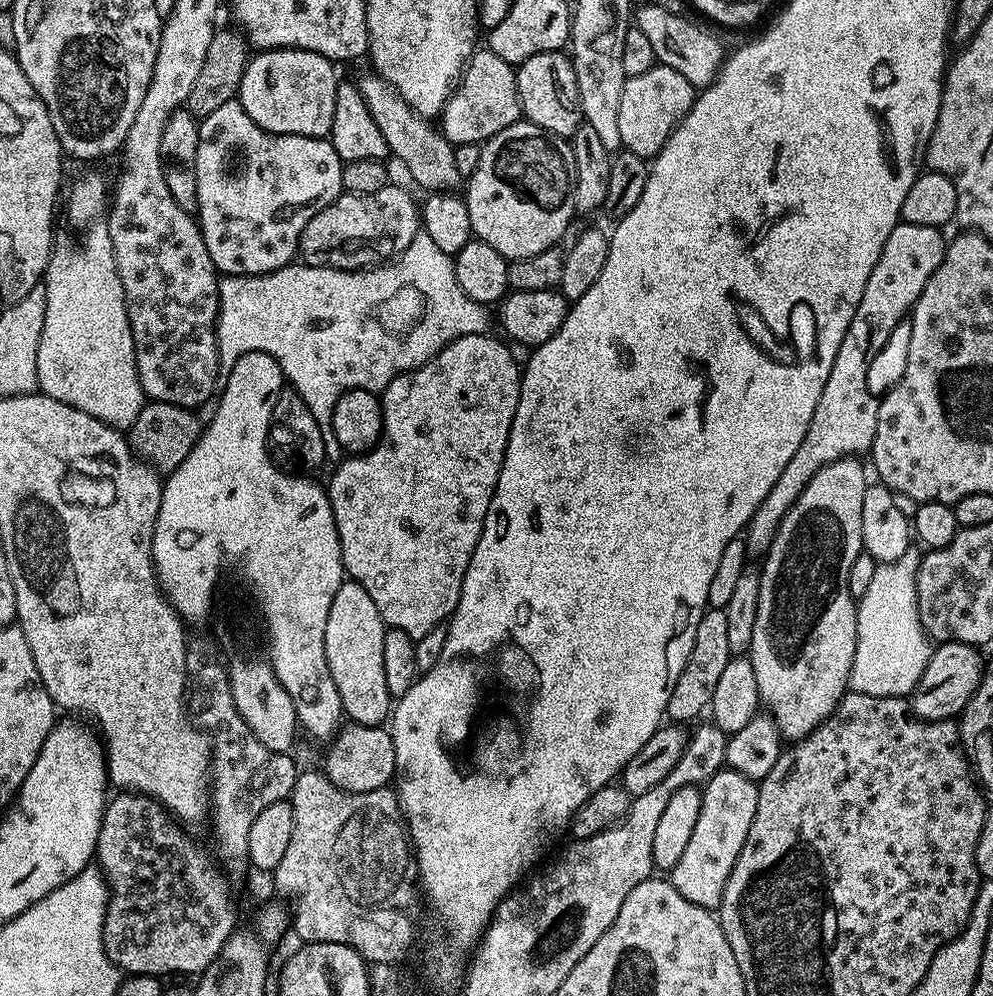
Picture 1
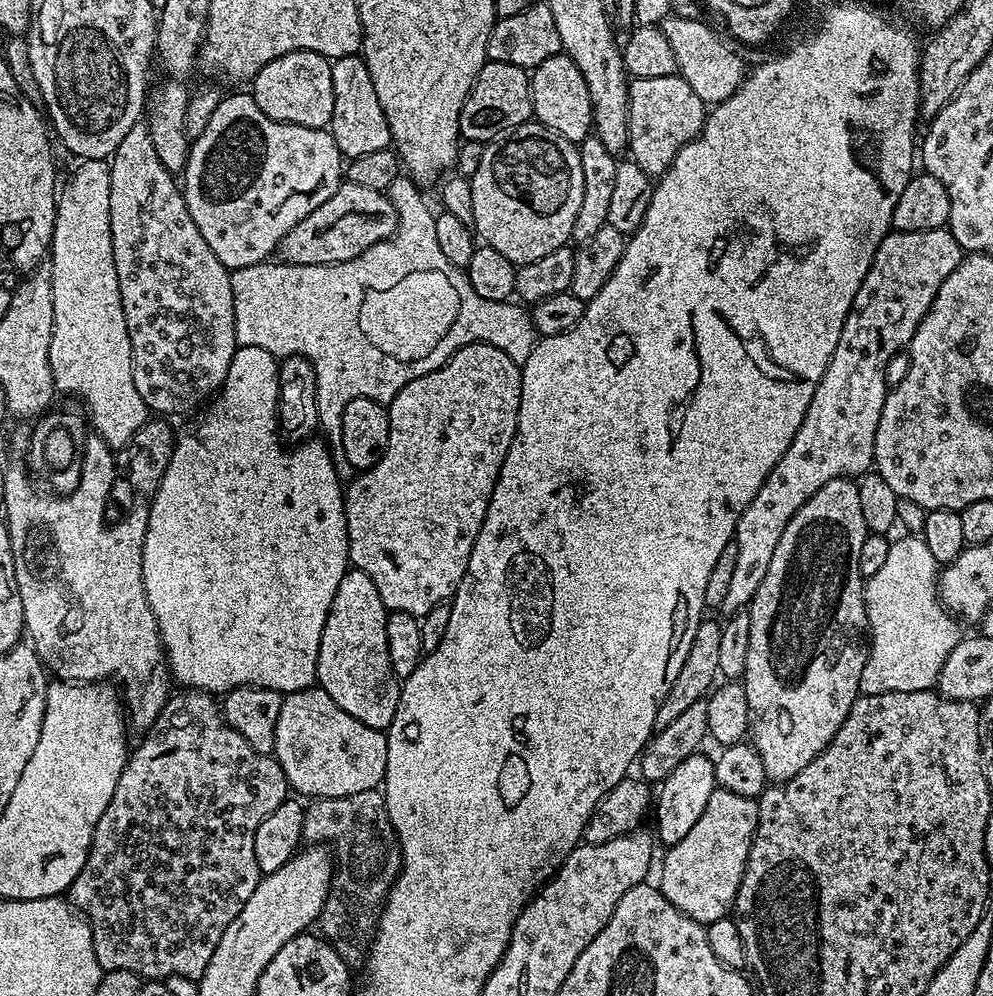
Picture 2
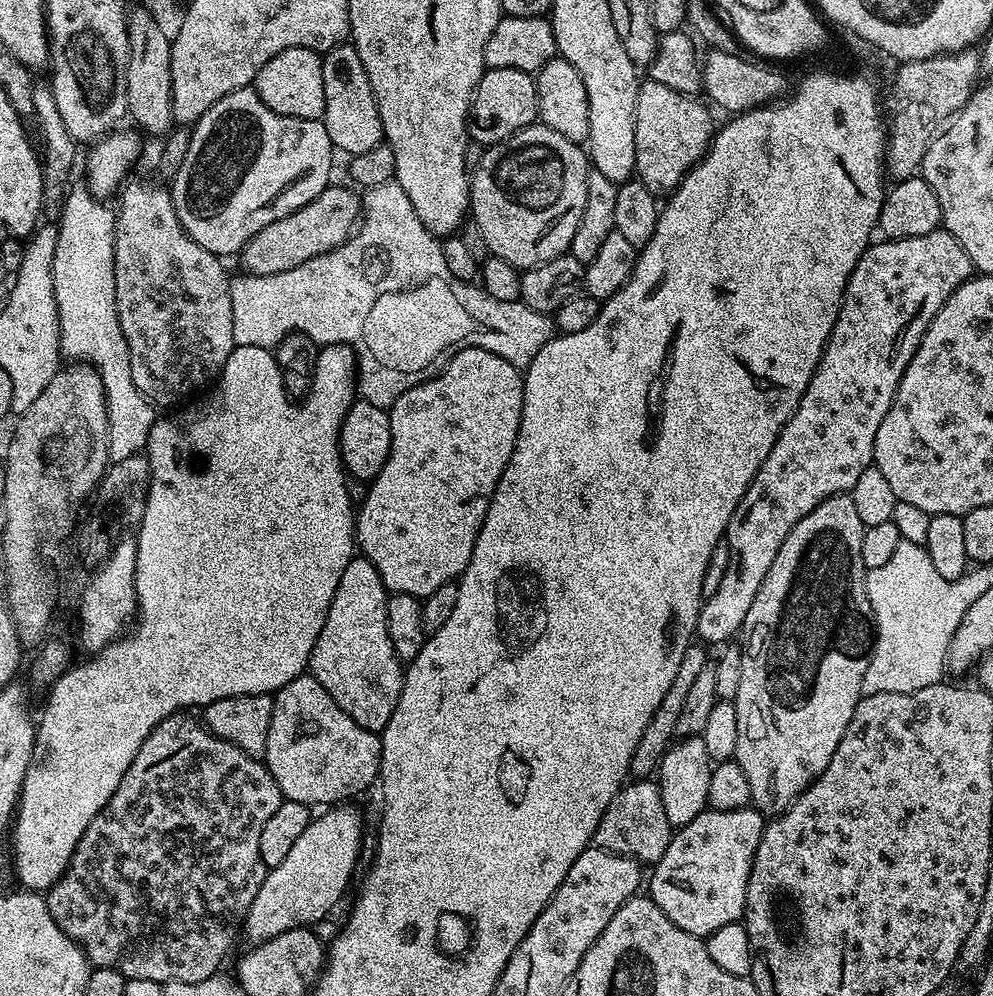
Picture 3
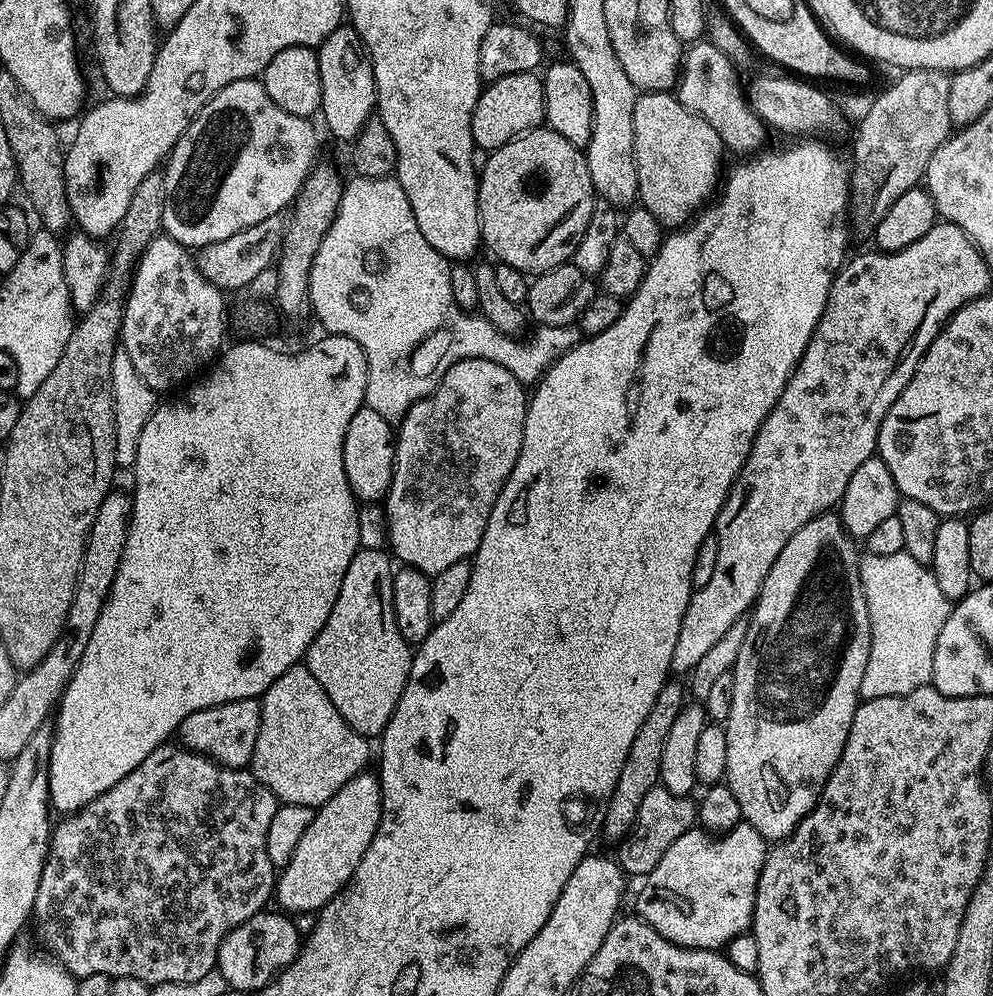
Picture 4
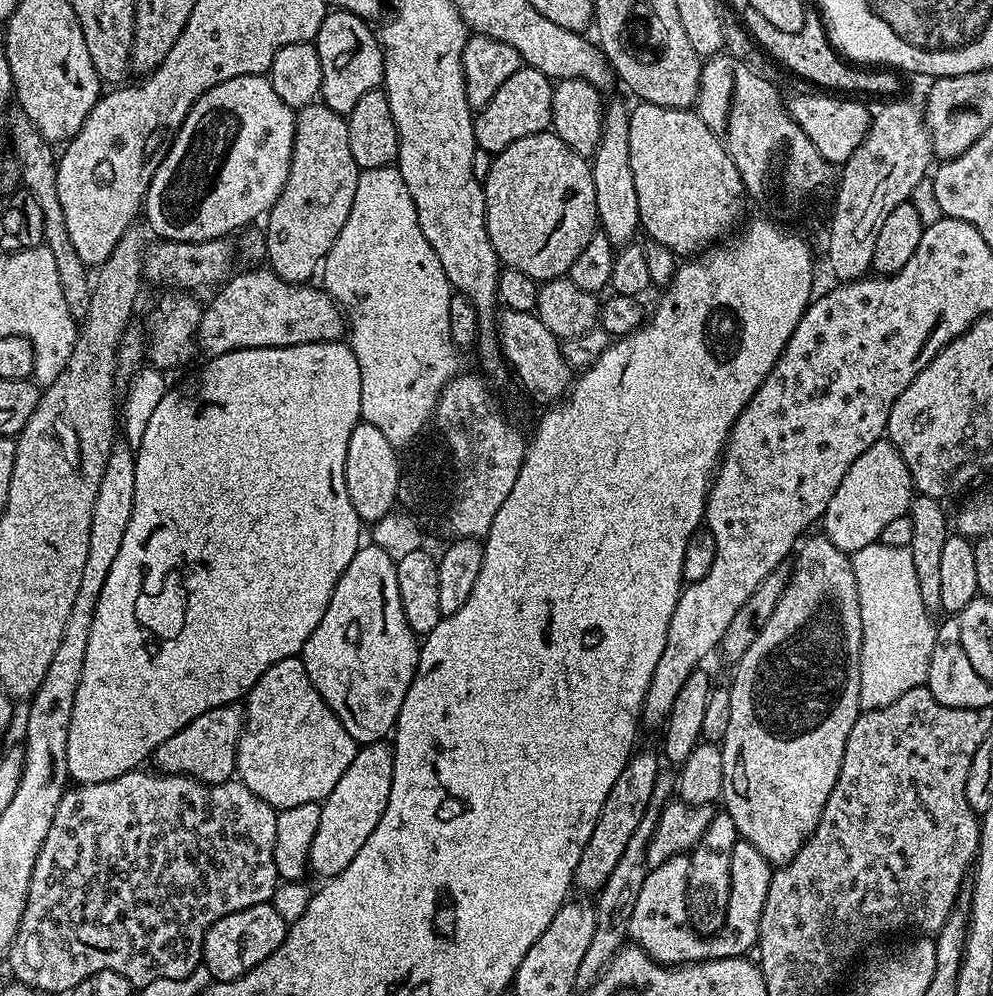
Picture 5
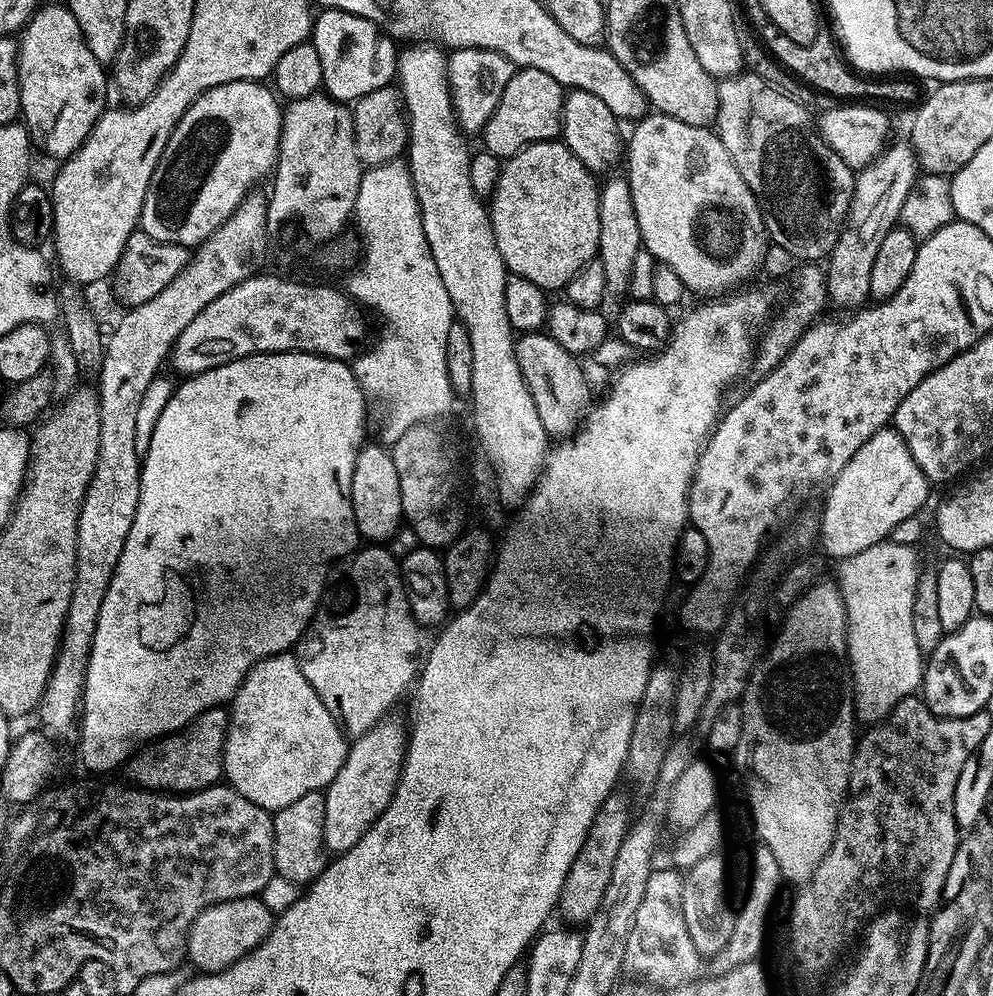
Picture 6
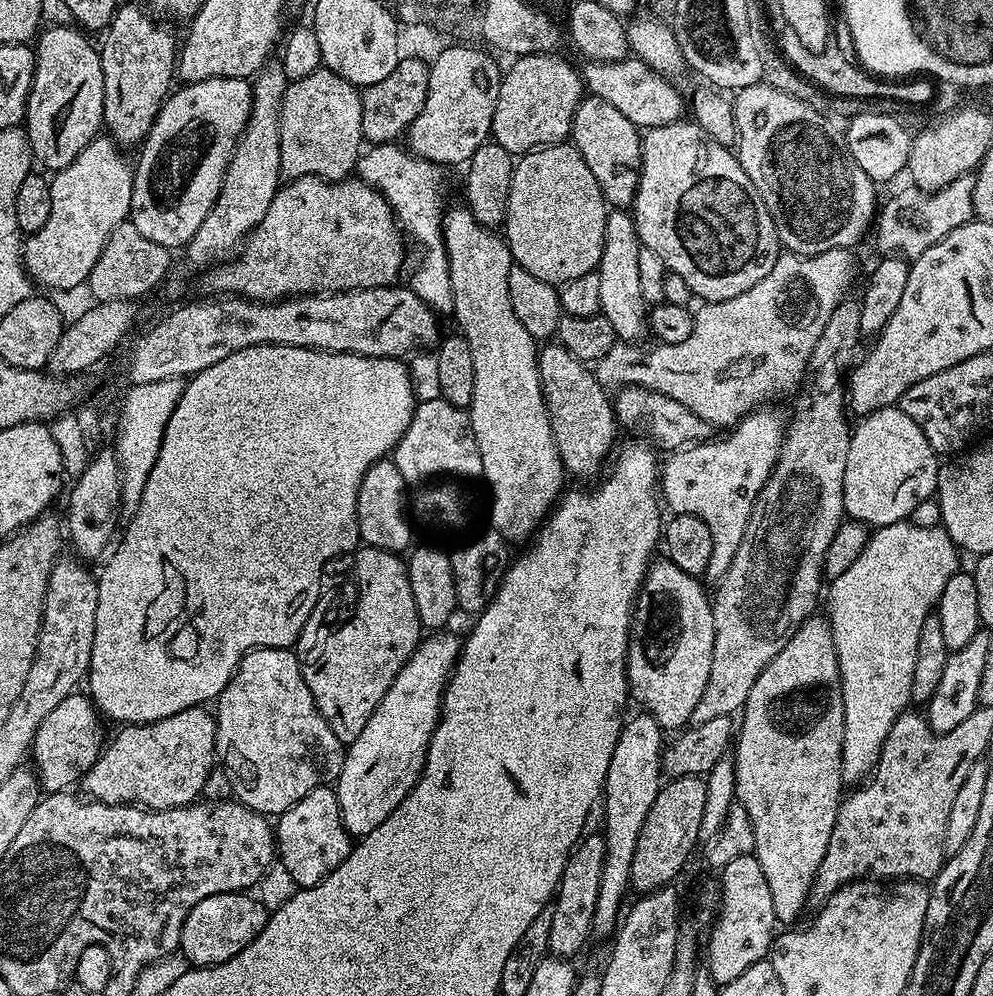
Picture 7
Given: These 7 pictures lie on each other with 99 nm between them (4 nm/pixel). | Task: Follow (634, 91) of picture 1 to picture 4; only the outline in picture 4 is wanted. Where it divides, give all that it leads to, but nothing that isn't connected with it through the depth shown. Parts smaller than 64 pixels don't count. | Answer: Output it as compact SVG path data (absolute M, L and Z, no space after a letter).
M646 92L637 95L634 102L634 158L638 174L638 200L643 211L649 212L658 223L676 230L689 223L697 211L713 199L722 180L720 163L726 157L718 130L698 114L686 110L672 92Z

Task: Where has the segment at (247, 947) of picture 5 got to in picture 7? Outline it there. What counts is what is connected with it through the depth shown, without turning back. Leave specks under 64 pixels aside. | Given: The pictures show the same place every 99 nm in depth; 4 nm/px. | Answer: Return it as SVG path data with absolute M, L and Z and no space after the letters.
M247 891L219 892L207 896L190 910L190 914L186 914L186 922L182 922L179 951L192 966L221 964L234 958L234 954L258 938L258 934L268 924L269 915L269 909Z

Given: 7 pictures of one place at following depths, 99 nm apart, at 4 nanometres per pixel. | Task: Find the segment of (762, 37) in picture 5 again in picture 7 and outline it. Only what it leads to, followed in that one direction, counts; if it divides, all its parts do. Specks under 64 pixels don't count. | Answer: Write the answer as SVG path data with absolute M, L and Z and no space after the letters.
M781 23L780 40L778 38L778 48L785 60L791 64L801 76L805 76L816 85L819 85L825 92L833 96L858 96L858 97L875 97L889 96L892 99L899 100L905 106L911 104L928 104L932 100L933 81L928 78L912 78L907 82L889 82L884 78L877 78L869 74L863 67L858 66L857 61L851 55L848 56L840 48L829 46L823 52L811 52L798 42L798 34L790 30L790 26Z

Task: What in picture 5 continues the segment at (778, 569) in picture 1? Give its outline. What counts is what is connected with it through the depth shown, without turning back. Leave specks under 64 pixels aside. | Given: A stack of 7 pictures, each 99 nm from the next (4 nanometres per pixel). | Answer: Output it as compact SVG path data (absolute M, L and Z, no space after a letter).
M817 534L817 536L809 535L807 538L799 541L798 547L794 552L794 561L790 568L788 585L782 590L782 598L778 598L778 602L774 606L774 612L770 614L770 618L766 618L766 622L757 631L754 642L750 642L750 650L746 650L746 654L742 654L740 660L735 661L734 668L736 673L732 676L732 684L728 688L730 694L730 726L726 726L726 734L720 744L720 753L722 754L722 774L724 775L724 794L722 797L723 811L730 814L730 818L734 818L734 826L741 841L749 840L766 859L772 863L772 866L789 864L798 854L800 847L807 842L814 834L814 830L818 826L818 822L822 818L822 810L826 806L826 798L830 798L830 790L834 790L834 782L838 782L838 774L842 770L842 754L846 754L846 738L850 734L850 730L854 730L854 722L862 711L860 707L860 651L862 650L862 614L858 606L858 586L854 582L854 570L852 569L852 561L849 553L838 550L838 546L834 546L834 542L830 542L827 536Z

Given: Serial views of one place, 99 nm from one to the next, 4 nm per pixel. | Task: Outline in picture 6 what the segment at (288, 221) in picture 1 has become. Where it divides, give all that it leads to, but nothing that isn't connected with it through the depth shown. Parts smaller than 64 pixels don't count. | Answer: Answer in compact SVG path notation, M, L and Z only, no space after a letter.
M258 80L226 82L207 88L174 126L154 166L154 174L150 174L139 231L150 234L150 238L158 242L181 244L189 250L208 238L244 200L255 185L252 183L276 167L280 132L283 130L282 104L279 102L277 93L267 83Z

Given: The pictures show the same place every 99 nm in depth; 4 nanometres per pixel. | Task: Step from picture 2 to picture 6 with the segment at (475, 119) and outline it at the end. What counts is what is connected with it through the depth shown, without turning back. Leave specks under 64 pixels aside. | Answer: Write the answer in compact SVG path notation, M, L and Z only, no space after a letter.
M520 68L513 71L510 82L506 82L506 90L502 90L502 98L498 98L498 106L494 106L494 114L490 114L484 127L483 147L494 156L507 158L525 144L557 139L562 132L565 95L564 87L542 70Z

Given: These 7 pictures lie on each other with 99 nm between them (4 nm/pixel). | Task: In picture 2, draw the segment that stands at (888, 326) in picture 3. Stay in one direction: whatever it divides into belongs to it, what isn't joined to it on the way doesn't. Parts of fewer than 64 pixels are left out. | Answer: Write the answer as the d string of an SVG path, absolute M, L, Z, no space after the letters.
M947 227L921 232L892 230L884 237L874 254L874 262L866 278L862 278L862 286L858 286L858 294L854 294L854 306L850 306L850 314L846 314L838 346L834 346L834 354L818 382L818 390L814 390L814 398L810 398L810 406L806 410L806 418L802 418L802 426L798 426L798 434L794 434L786 454L778 458L778 466L770 470L766 482L762 482L762 490L754 494L738 518L734 537L738 546L738 562L734 562L734 574L719 609L721 613L739 612L751 604L758 586L762 586L762 578L766 578L766 566L770 566L770 558L774 558L774 546L778 546L782 530L815 492L822 490L822 486L834 478L859 478L873 467L876 459L874 438L878 434L884 400L890 391L889 385L884 385L884 371L892 356L899 352L901 355L911 344L922 318L938 294L938 286L942 286L942 282L954 274L965 255L964 249Z

